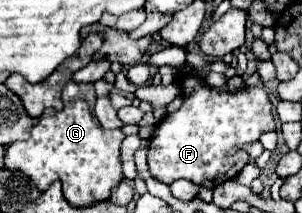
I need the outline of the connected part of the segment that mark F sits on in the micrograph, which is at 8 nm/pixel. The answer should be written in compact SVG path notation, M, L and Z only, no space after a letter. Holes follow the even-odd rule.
M182 74L178 84L186 98L180 110L166 114L156 124L148 146L150 172L164 184L186 178L198 186L214 188L238 176L238 172L248 164L248 154L242 150L246 142L254 142L264 132L274 130L268 92L264 88L246 88L234 94L220 92L216 88L208 88L204 80L192 74ZM234 146L240 150L234 156L228 156L226 152Z

